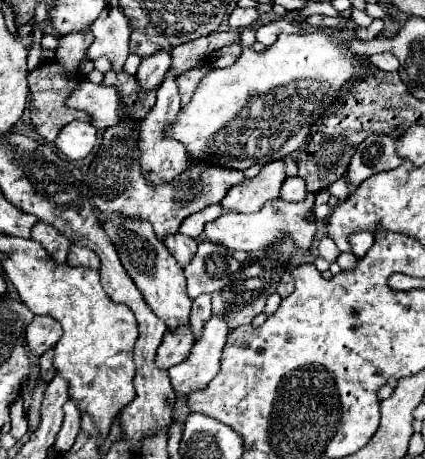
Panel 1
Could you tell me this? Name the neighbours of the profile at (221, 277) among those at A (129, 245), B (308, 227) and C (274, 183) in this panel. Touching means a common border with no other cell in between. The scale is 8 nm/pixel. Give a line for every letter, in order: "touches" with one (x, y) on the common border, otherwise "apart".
A: touches (185, 285)
B: touches (218, 244)
C: apart

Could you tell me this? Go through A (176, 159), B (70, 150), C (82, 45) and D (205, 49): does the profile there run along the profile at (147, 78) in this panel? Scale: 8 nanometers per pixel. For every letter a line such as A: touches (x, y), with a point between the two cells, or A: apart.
A: touches (163, 80)
B: apart
C: apart
D: touches (171, 60)

